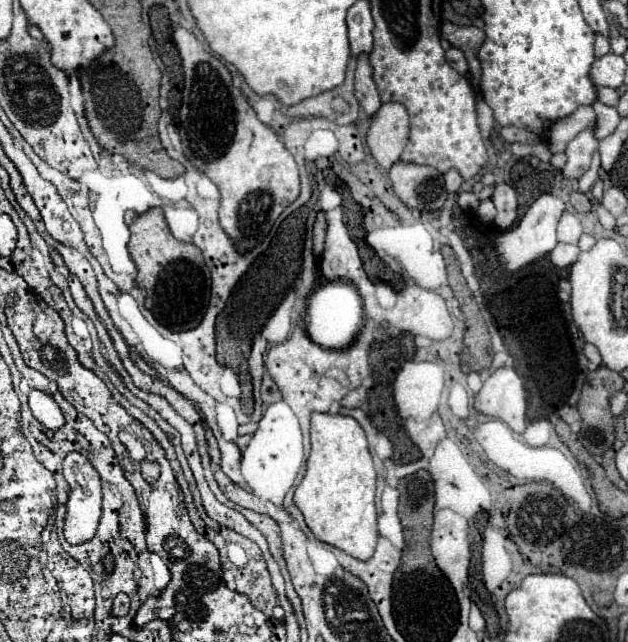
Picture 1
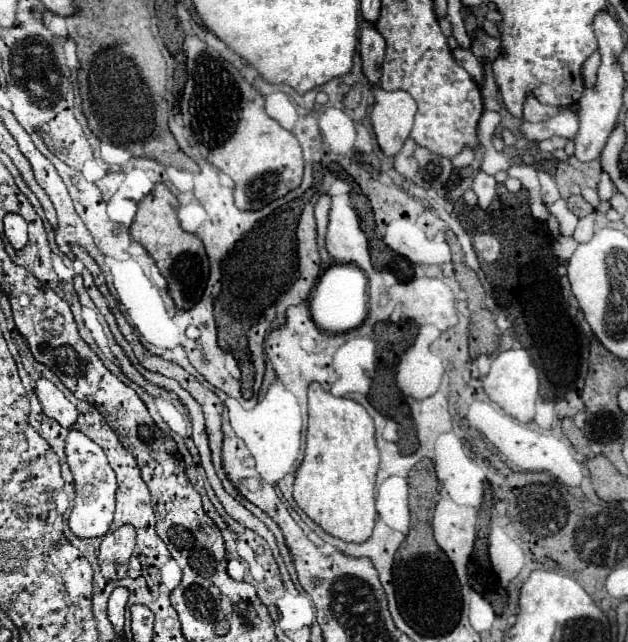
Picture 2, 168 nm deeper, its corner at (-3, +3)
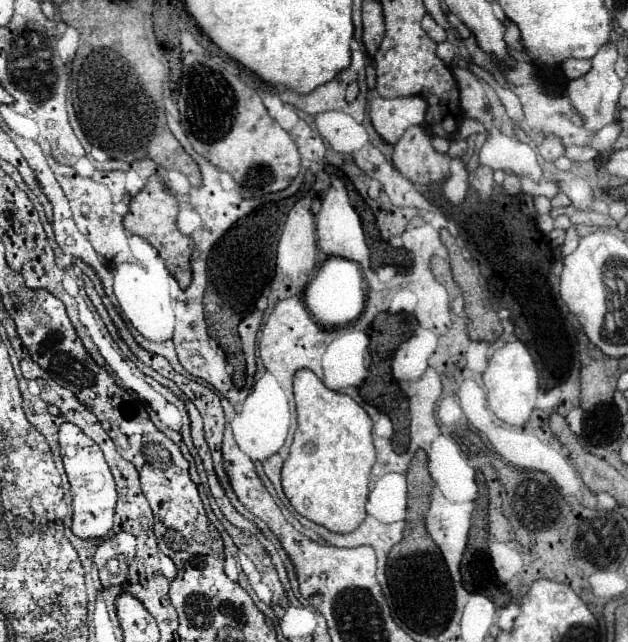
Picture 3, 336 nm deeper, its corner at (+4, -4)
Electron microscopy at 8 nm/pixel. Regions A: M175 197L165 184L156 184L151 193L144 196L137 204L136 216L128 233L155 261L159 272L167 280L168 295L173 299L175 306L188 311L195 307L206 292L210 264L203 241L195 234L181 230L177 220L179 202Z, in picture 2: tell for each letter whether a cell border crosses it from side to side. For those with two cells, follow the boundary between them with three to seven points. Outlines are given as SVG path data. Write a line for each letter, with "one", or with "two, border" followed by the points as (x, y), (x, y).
A: one

